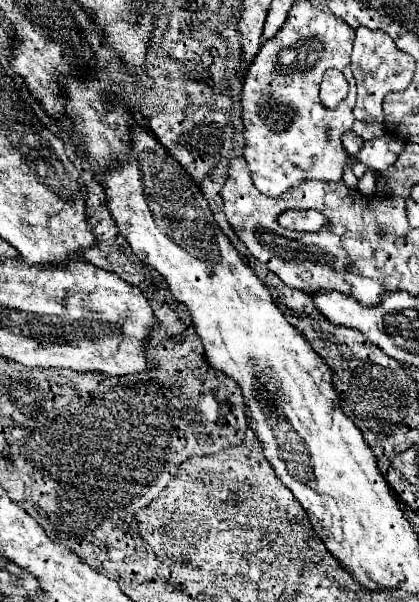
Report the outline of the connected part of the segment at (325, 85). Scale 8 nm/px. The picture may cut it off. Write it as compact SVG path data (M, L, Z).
M326 70L324 80L320 84L320 100L326 108L336 108L340 104L340 96L348 92L348 86L344 82L344 74L340 70Z

